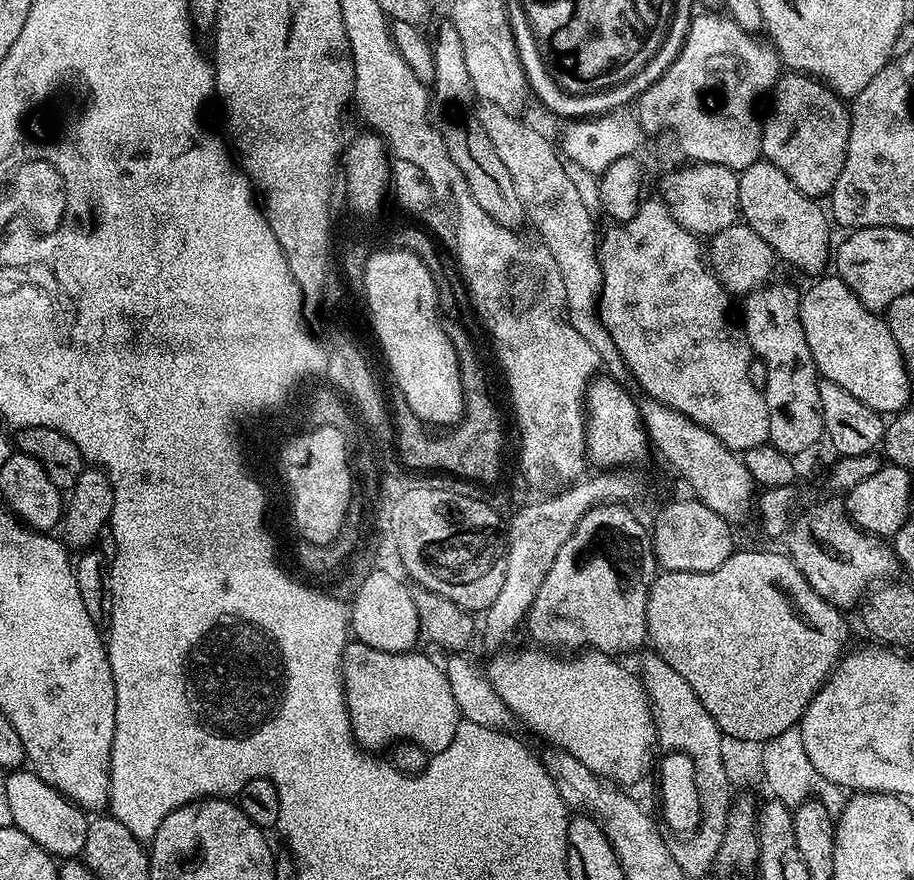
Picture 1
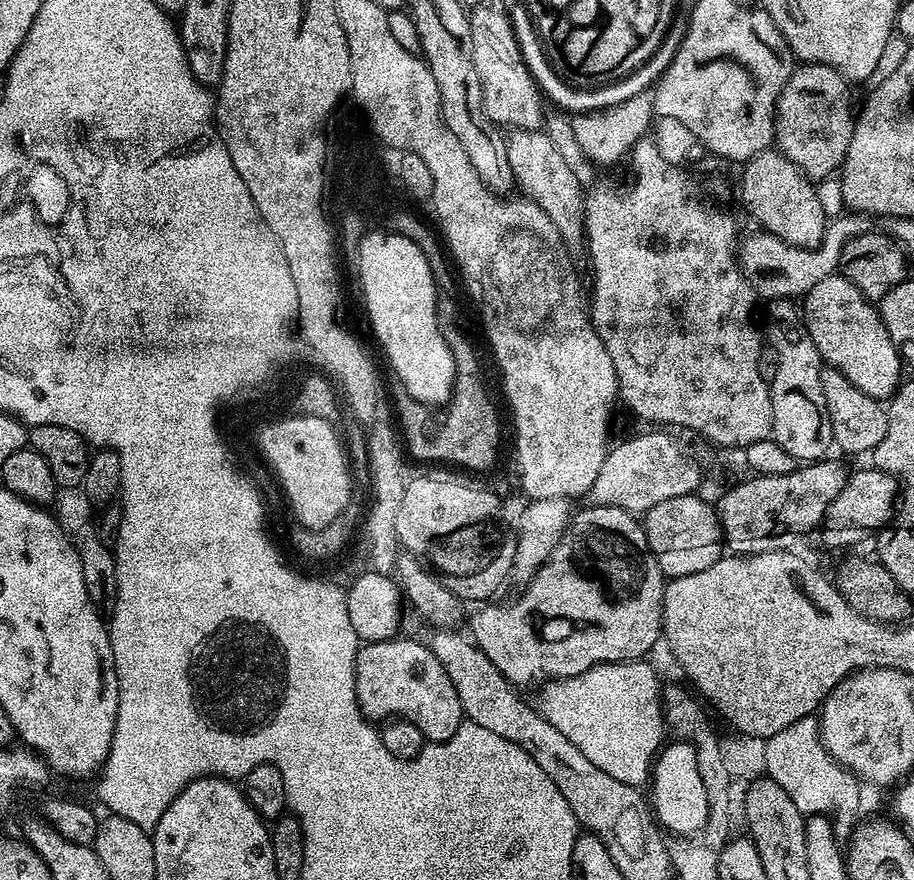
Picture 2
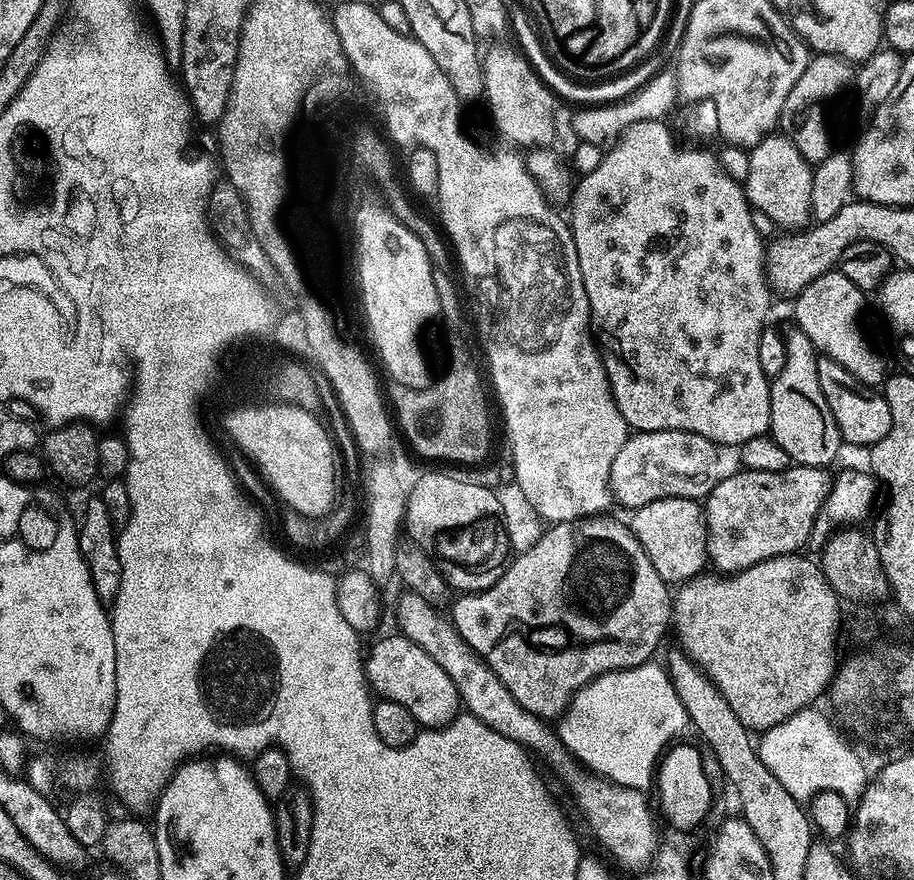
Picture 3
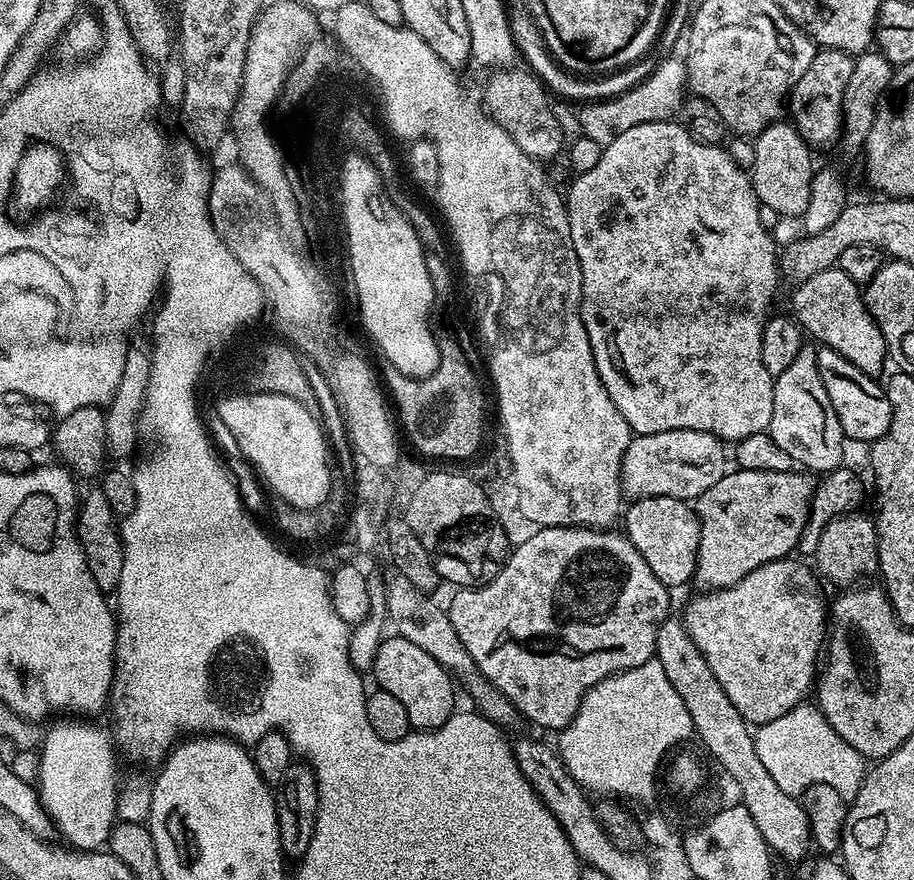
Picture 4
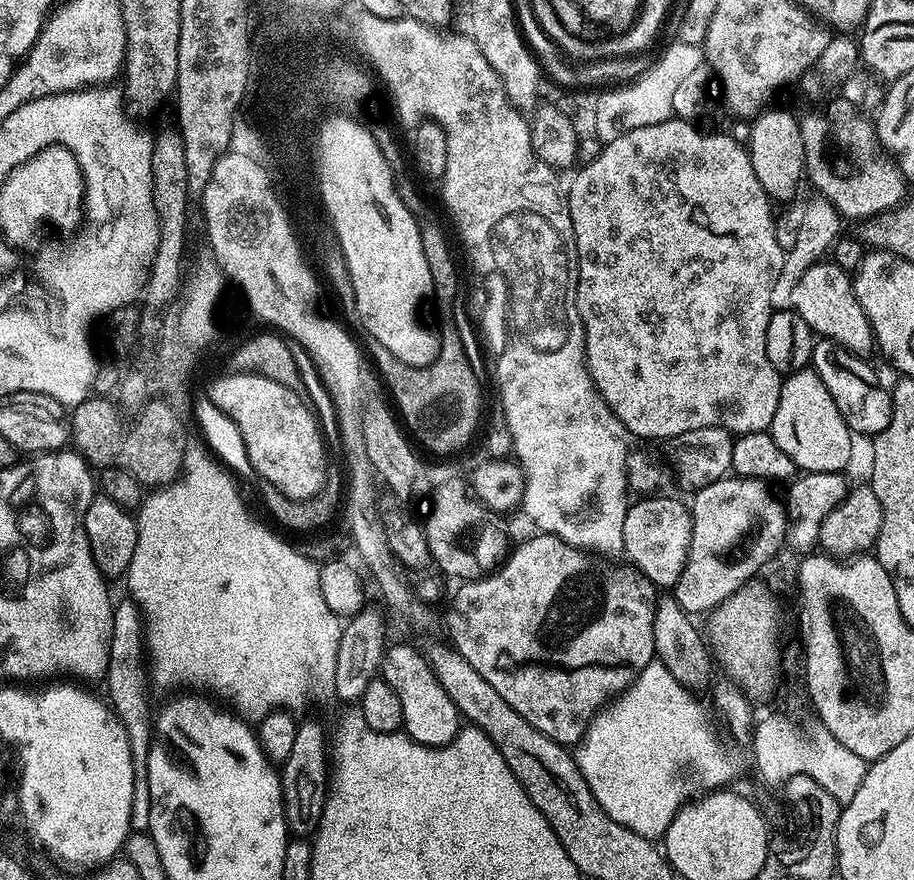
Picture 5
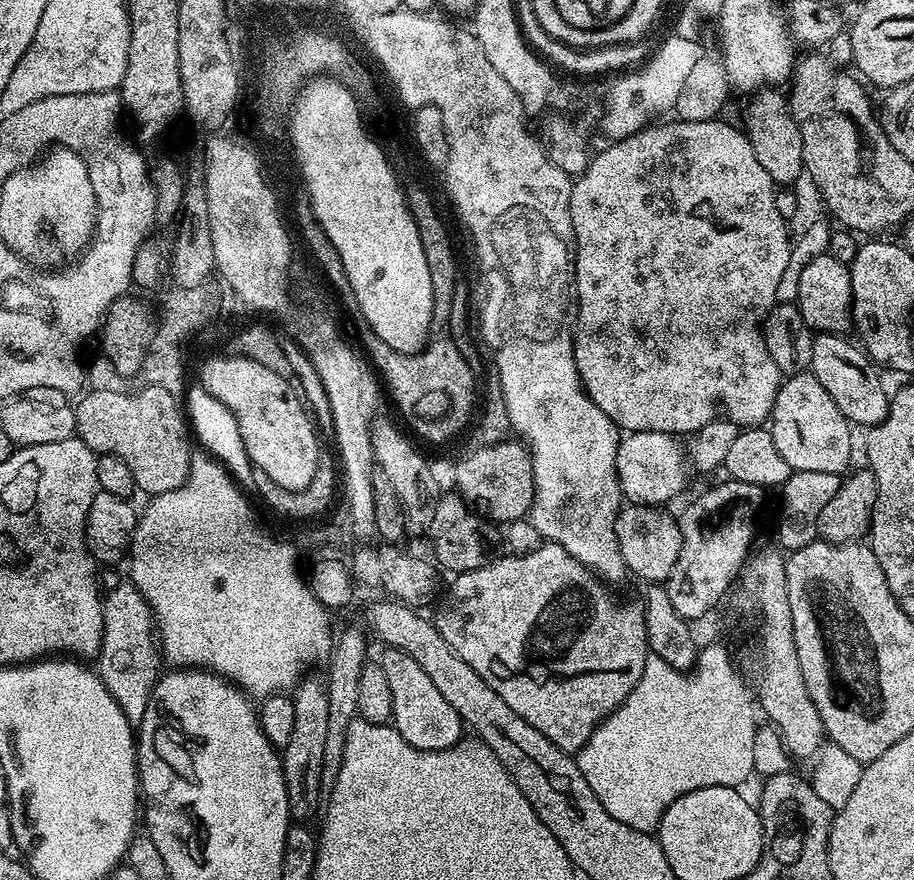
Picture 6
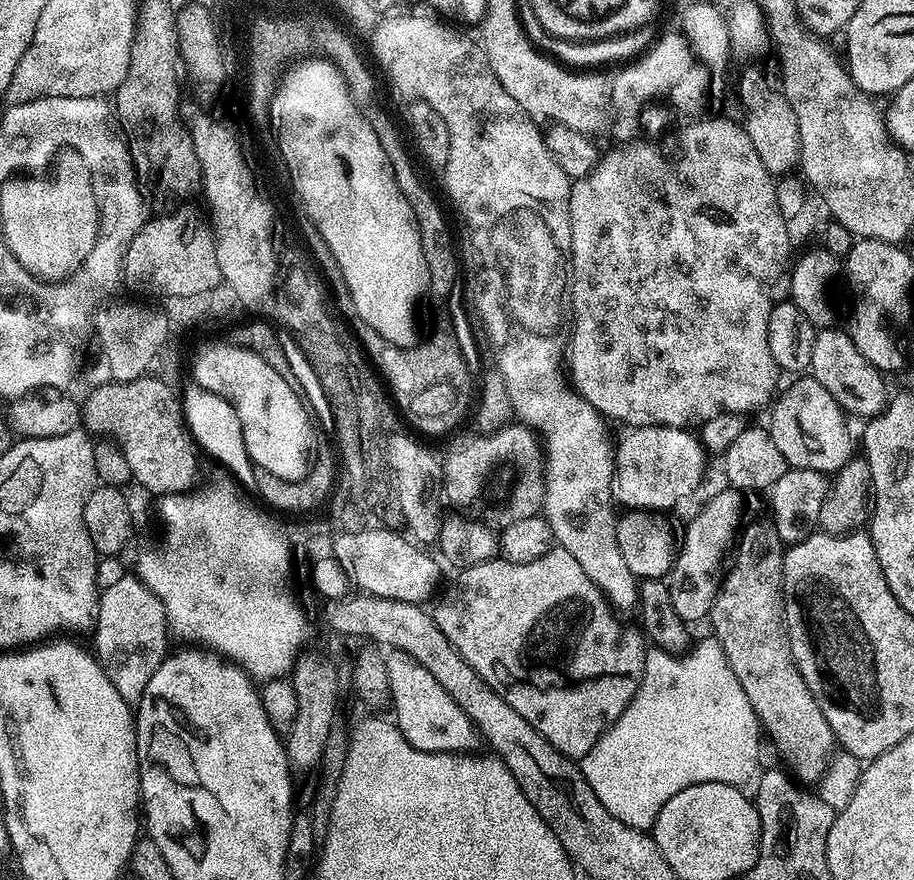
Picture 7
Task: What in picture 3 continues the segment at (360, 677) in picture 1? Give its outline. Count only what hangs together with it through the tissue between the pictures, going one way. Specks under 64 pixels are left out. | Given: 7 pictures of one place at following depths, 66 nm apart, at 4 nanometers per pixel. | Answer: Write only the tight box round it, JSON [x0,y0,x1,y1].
[364,635,461,729]

